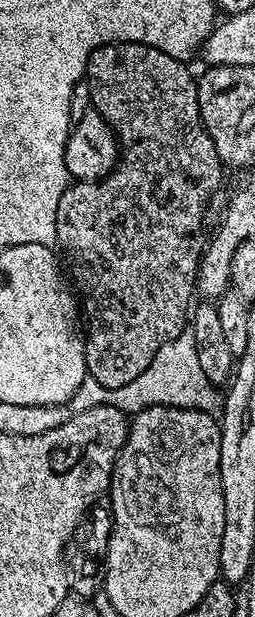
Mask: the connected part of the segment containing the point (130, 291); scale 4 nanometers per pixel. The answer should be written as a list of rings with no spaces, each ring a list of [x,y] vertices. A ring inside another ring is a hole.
[[[111,41],[109,45],[93,49],[86,64],[84,80],[91,88],[91,106],[114,128],[120,156],[114,170],[99,181],[74,181],[66,186],[64,195],[60,195],[60,207],[56,207],[56,235],[58,236],[56,245],[64,257],[64,252],[66,252],[67,259],[71,261],[70,269],[68,265],[68,273],[81,297],[80,309],[84,314],[85,328],[86,325],[90,328],[90,334],[87,332],[84,337],[88,377],[104,389],[119,389],[132,383],[132,379],[136,379],[136,375],[140,375],[140,371],[144,371],[148,363],[156,359],[156,351],[160,351],[164,343],[172,343],[172,339],[180,336],[187,328],[188,314],[195,300],[193,297],[196,297],[198,263],[202,260],[204,248],[202,224],[206,221],[206,208],[209,207],[214,192],[222,185],[224,166],[216,155],[216,147],[212,139],[206,134],[206,129],[202,125],[202,116],[198,106],[198,82],[195,74],[190,74],[185,69],[186,67],[183,62],[176,60],[172,55],[151,45],[141,45],[135,41]]]

